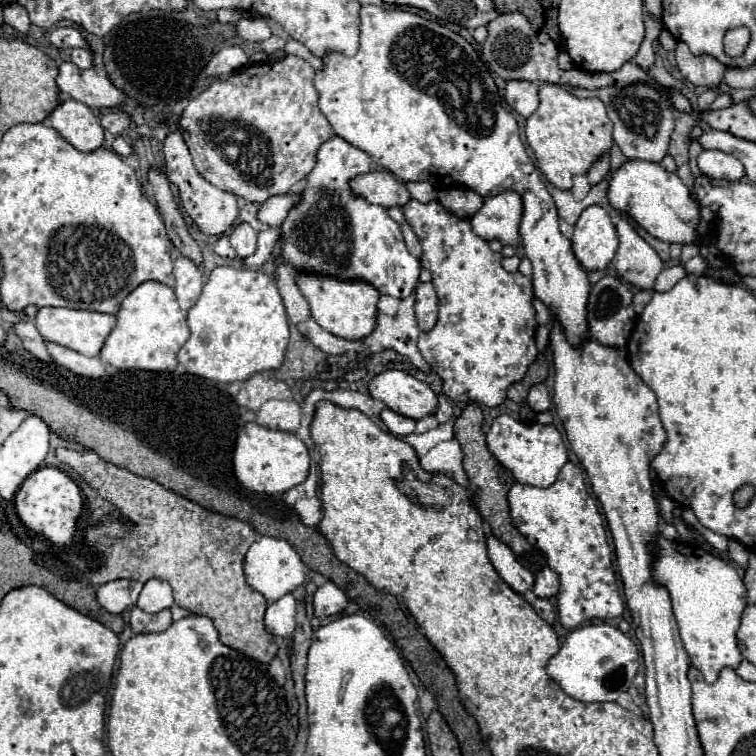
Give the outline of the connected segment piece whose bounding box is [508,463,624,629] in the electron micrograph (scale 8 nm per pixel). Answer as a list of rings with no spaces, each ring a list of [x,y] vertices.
[[[566,463],[556,483],[546,489],[516,483],[508,493],[508,503],[518,531],[546,555],[550,569],[558,573],[560,591],[556,598],[562,627],[576,629],[592,619],[606,621],[622,615],[624,601],[618,593],[604,523],[594,497],[584,485],[582,471],[576,465]]]

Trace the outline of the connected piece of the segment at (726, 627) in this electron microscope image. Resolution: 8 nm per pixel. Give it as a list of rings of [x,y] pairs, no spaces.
[[[662,535],[654,537],[652,547],[652,581],[666,587],[670,593],[674,617],[678,621],[690,665],[696,667],[704,675],[704,681],[712,685],[718,681],[720,669],[736,669],[742,661],[736,631],[746,609],[744,581],[730,563],[706,553],[704,549],[668,541]]]

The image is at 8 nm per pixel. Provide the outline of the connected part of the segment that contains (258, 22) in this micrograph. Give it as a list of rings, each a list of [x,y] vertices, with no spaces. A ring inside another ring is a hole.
[[[240,19],[236,23],[236,29],[242,39],[254,41],[254,43],[266,41],[272,35],[272,31],[264,19]]]

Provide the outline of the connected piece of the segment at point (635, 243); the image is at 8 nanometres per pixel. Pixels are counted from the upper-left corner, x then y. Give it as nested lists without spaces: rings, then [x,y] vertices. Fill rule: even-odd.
[[[620,219],[616,225],[620,245],[612,259],[618,275],[638,289],[652,289],[656,277],[662,271],[658,253],[634,231],[628,219]]]

